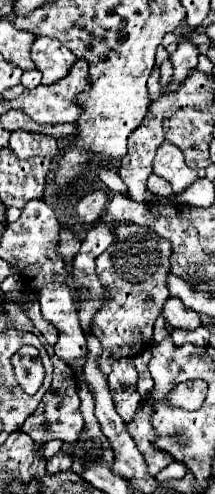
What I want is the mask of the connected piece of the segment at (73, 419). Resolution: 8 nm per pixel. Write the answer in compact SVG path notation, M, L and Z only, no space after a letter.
M52 354L50 358L52 358L52 364L54 364L52 386L44 394L36 412L32 416L28 416L28 420L22 424L22 432L32 436L36 444L46 444L48 440L54 440L54 438L60 438L62 442L72 444L72 442L78 440L78 432L84 426L84 420L82 420L82 414L80 414L80 398L78 398L76 376L74 376L74 370L68 364L64 364L56 354Z

